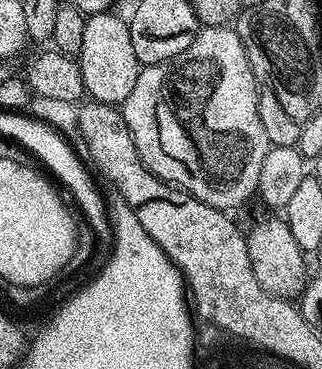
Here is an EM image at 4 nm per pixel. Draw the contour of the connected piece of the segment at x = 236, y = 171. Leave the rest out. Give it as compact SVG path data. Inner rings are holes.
M209 25L171 61L145 65L122 112L141 161L159 181L177 186L215 209L233 211L254 197L262 159L270 147L266 127L258 115L256 80L239 32L227 25Z

